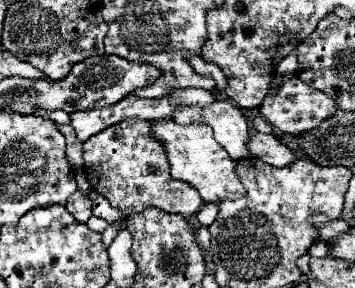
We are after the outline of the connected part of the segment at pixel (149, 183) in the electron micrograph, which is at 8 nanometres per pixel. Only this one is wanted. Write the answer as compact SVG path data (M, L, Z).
M132 118L90 136L84 142L82 158L90 186L124 214L142 212L154 206L190 220L202 204L200 194L192 186L184 186L184 182L178 182L170 176L166 152L162 144L150 136L150 122L146 120Z

